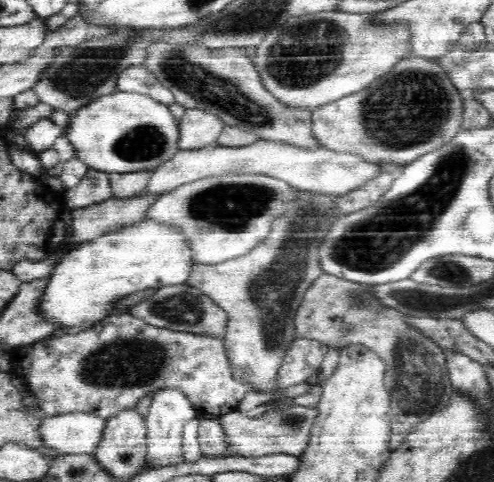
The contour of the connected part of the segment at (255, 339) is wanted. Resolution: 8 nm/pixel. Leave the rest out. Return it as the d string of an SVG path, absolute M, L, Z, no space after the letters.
M299 191L298 201L292 203L286 218L275 222L275 230L271 237L261 243L249 254L233 257L223 263L215 265L194 264L193 270L187 279L186 285L194 287L202 294L210 297L228 314L226 333L223 337L223 345L226 346L226 356L231 367L231 374L240 382L246 382L247 387L253 393L280 393L282 387L278 384L281 367L285 365L288 349L298 339L294 323L297 310L300 309L306 292L313 286L323 268L318 263L318 247L322 239L332 227L340 209L336 208L336 196L332 194L320 194L308 191Z

